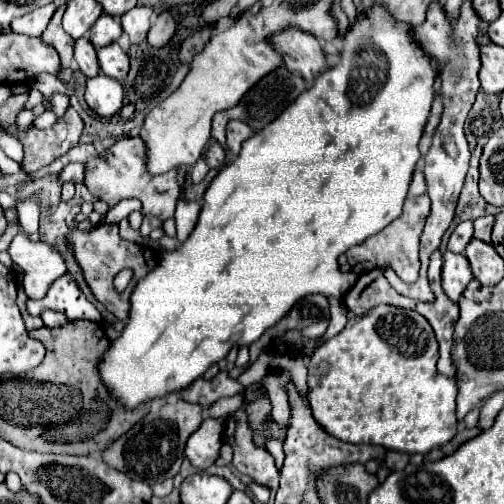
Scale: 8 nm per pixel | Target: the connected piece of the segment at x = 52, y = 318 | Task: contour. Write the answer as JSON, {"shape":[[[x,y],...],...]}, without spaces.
{"shape":[[[45,310],[45,312],[41,314],[41,318],[43,318],[43,322],[45,322],[47,326],[63,326],[63,324],[69,322],[65,314],[55,312],[55,310]]]}

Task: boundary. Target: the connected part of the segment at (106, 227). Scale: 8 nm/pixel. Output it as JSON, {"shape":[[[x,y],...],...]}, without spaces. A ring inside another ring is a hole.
{"shape":[[[101,224],[99,228],[95,228],[93,232],[83,232],[83,230],[71,230],[67,234],[67,244],[73,248],[73,256],[77,260],[77,264],[83,270],[83,278],[87,282],[87,286],[91,288],[93,296],[121,322],[127,322],[129,316],[129,296],[137,284],[139,278],[143,278],[149,272],[149,266],[145,262],[145,254],[143,248],[135,242],[127,242],[119,238],[119,228],[115,224]],[[121,270],[133,270],[133,278],[129,282],[129,286],[125,288],[125,292],[117,292],[113,288],[113,278],[121,272]]]}

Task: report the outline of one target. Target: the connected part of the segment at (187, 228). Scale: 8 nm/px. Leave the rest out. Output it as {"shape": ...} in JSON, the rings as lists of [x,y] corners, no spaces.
{"shape":[[[179,200],[177,204],[177,212],[175,212],[175,220],[177,220],[177,240],[183,242],[195,228],[197,218],[201,212],[201,204],[199,202],[191,202],[191,200]]]}

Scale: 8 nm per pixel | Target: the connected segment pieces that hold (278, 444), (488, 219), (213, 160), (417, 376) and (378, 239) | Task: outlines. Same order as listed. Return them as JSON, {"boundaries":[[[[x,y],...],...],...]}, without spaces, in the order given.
{"boundaries":[[[[269,436],[265,447],[274,457],[276,467],[280,471],[283,466],[284,459],[285,459],[285,454],[283,451],[283,441],[279,439],[271,438],[271,436]]],[[[481,216],[473,224],[475,224],[475,238],[481,238],[481,240],[489,242],[491,240],[491,230],[493,230],[493,224],[495,224],[495,216]]],[[[219,142],[211,144],[211,148],[209,148],[209,166],[211,168],[221,168],[225,164],[225,158],[227,158],[225,146],[221,146]]],[[[375,306],[363,316],[351,316],[347,328],[315,350],[309,360],[309,404],[325,432],[343,442],[379,444],[387,450],[427,454],[457,434],[457,380],[437,372],[439,344],[431,324],[413,310]]],[[[421,194],[417,198],[407,198],[403,206],[403,214],[397,220],[393,220],[387,228],[383,228],[383,232],[371,236],[363,244],[347,252],[349,264],[355,266],[359,262],[371,262],[373,266],[379,266],[379,264],[389,262],[391,268],[397,272],[397,276],[403,282],[409,282],[409,284],[415,282],[419,276],[419,238],[421,238],[427,216],[429,216],[429,196],[427,194]]]]}

